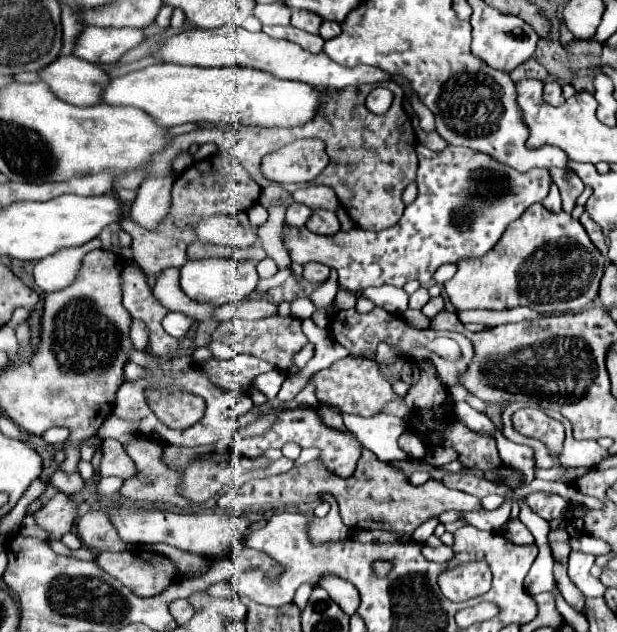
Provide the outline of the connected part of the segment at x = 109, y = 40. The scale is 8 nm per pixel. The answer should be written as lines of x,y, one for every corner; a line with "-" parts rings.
87,27
75,43
73,55
89,63
115,63
129,49
137,47
145,39
141,29
115,29
115,27

